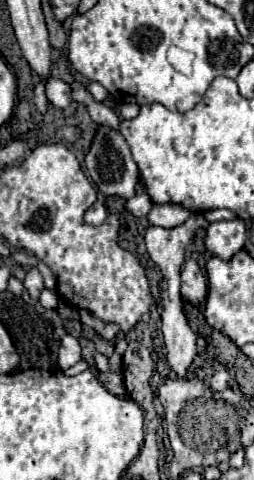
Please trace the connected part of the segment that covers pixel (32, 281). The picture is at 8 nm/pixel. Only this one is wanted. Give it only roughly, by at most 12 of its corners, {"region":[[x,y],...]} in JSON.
{"region":[[36,267],[26,273],[24,287],[32,299],[44,289],[42,275]]}

